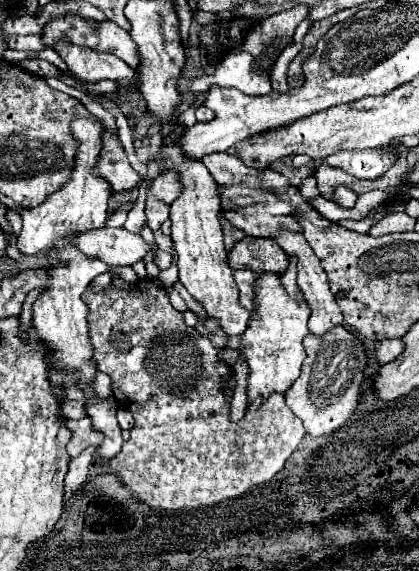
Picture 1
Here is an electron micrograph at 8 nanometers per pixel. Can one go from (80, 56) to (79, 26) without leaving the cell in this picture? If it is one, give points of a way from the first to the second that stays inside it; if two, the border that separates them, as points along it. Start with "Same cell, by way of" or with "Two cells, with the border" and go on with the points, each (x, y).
Two cells, with the border (55, 50), (58, 43), (64, 42), (71, 46), (87, 47), (98, 53), (113, 53), (135, 70)

